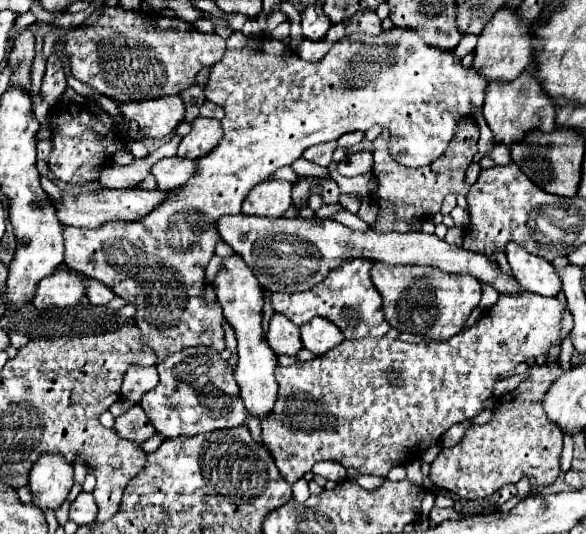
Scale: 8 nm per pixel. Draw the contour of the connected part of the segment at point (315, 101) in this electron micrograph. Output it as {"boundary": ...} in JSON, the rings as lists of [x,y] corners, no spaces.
{"boundary":[[[391,28],[391,30],[383,30],[383,34],[379,38],[365,36],[363,32],[355,32],[349,38],[345,38],[343,42],[337,42],[331,48],[331,52],[327,54],[327,58],[323,58],[319,62],[303,62],[297,54],[289,52],[289,46],[285,42],[279,42],[279,40],[273,40],[273,38],[267,38],[267,36],[251,38],[251,36],[245,36],[241,32],[233,32],[233,36],[227,38],[227,50],[225,50],[223,58],[211,66],[209,82],[205,86],[207,100],[225,110],[225,116],[221,120],[225,136],[219,142],[219,146],[213,150],[213,154],[207,154],[207,156],[199,158],[197,160],[197,164],[199,164],[197,176],[187,186],[175,188],[175,194],[171,194],[171,198],[167,198],[167,202],[163,202],[163,206],[159,206],[159,210],[153,210],[151,214],[147,214],[147,218],[143,218],[143,222],[109,222],[107,226],[101,226],[99,230],[79,230],[75,226],[65,226],[63,228],[63,234],[65,234],[65,264],[69,268],[77,270],[77,272],[83,272],[85,276],[89,276],[93,280],[103,282],[105,286],[113,288],[115,296],[121,296],[127,304],[133,304],[137,308],[133,320],[141,330],[141,342],[147,344],[157,354],[155,364],[161,364],[163,358],[167,358],[169,354],[181,352],[183,348],[189,348],[189,346],[207,346],[207,348],[213,348],[217,352],[223,352],[225,350],[225,332],[223,332],[225,318],[223,318],[223,310],[221,310],[219,302],[207,302],[203,298],[203,292],[205,292],[205,268],[207,268],[209,260],[213,258],[215,244],[221,240],[219,232],[215,230],[215,222],[225,214],[239,214],[241,212],[241,202],[243,202],[243,198],[249,194],[249,190],[253,186],[257,186],[259,182],[271,178],[277,168],[289,166],[291,162],[301,158],[301,154],[309,146],[337,140],[339,136],[349,134],[349,132],[367,132],[369,128],[373,128],[377,124],[383,128],[383,132],[387,132],[391,136],[387,146],[389,146],[389,154],[391,154],[391,158],[395,158],[395,162],[399,162],[403,166],[427,166],[427,164],[435,162],[445,152],[447,144],[451,142],[451,138],[457,132],[459,122],[475,118],[475,110],[483,108],[485,88],[487,88],[487,82],[483,82],[483,78],[479,78],[479,74],[475,74],[475,70],[463,68],[453,52],[443,54],[441,50],[435,50],[431,46],[423,46],[423,40],[413,30]]]}

